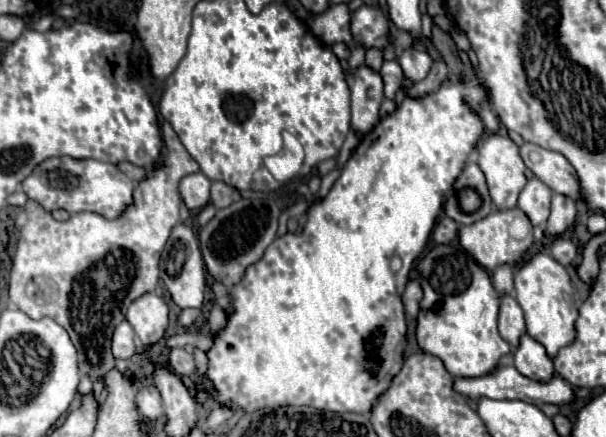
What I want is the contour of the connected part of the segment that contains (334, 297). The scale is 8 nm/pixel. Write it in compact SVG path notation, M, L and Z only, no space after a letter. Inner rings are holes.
M465 79L463 83L445 81L437 93L425 95L423 99L405 97L405 101L391 115L379 119L379 123L369 133L365 133L361 137L357 149L353 151L353 155L345 163L343 173L333 183L329 195L321 203L317 203L309 209L307 223L305 223L303 231L277 237L271 243L271 247L265 251L263 259L247 269L243 281L231 287L229 293L233 295L233 313L229 315L227 327L215 335L215 345L207 351L207 357L209 357L207 375L215 385L215 391L217 391L215 401L221 407L229 407L229 403L231 403L231 407L239 405L245 411L255 411L261 407L311 405L311 407L317 407L323 411L335 411L335 413L343 413L343 411L369 413L371 411L375 399L387 391L391 379L399 373L399 369L403 365L407 321L405 321L401 295L403 295L405 285L407 285L407 275L413 269L413 263L419 257L419 253L425 249L427 239L433 231L435 219L437 219L439 211L443 209L443 197L445 197L447 189L457 179L459 171L463 169L467 155L471 155L471 151L475 149L475 145L481 137L479 135L479 121L481 119L473 113L473 107L477 107L477 105L481 105L481 103L479 103L479 83L475 79ZM395 255L403 263L399 271L391 271L391 267L389 267L389 261Z

